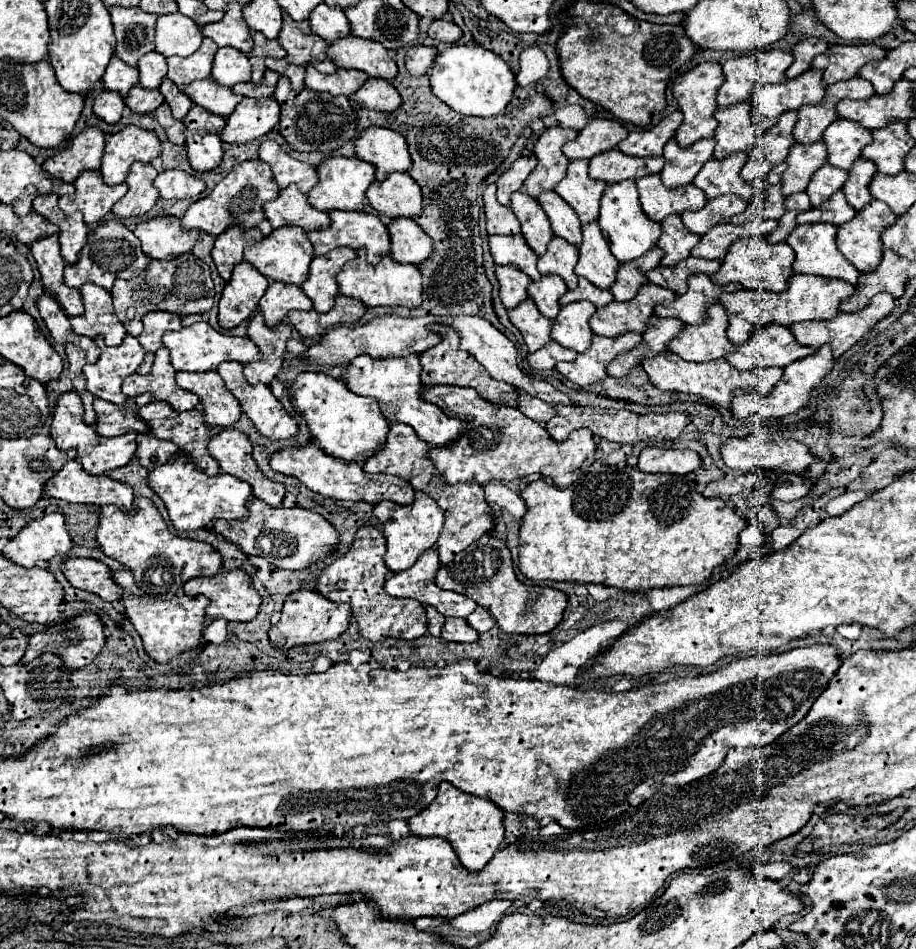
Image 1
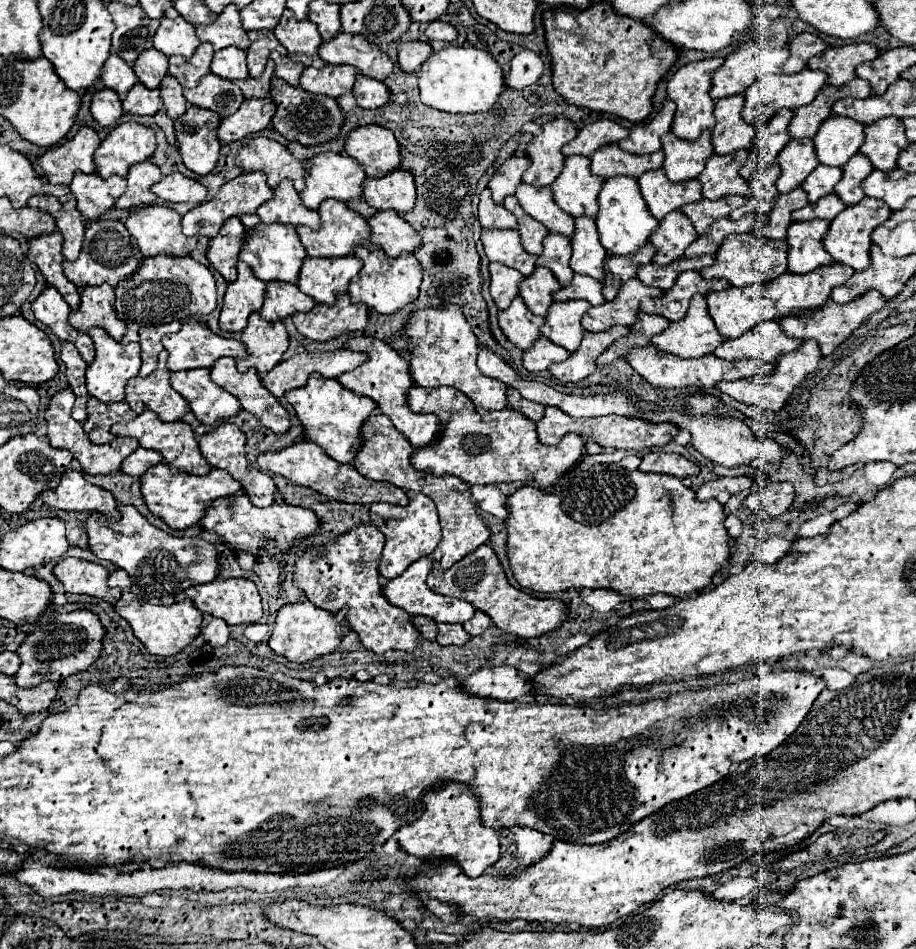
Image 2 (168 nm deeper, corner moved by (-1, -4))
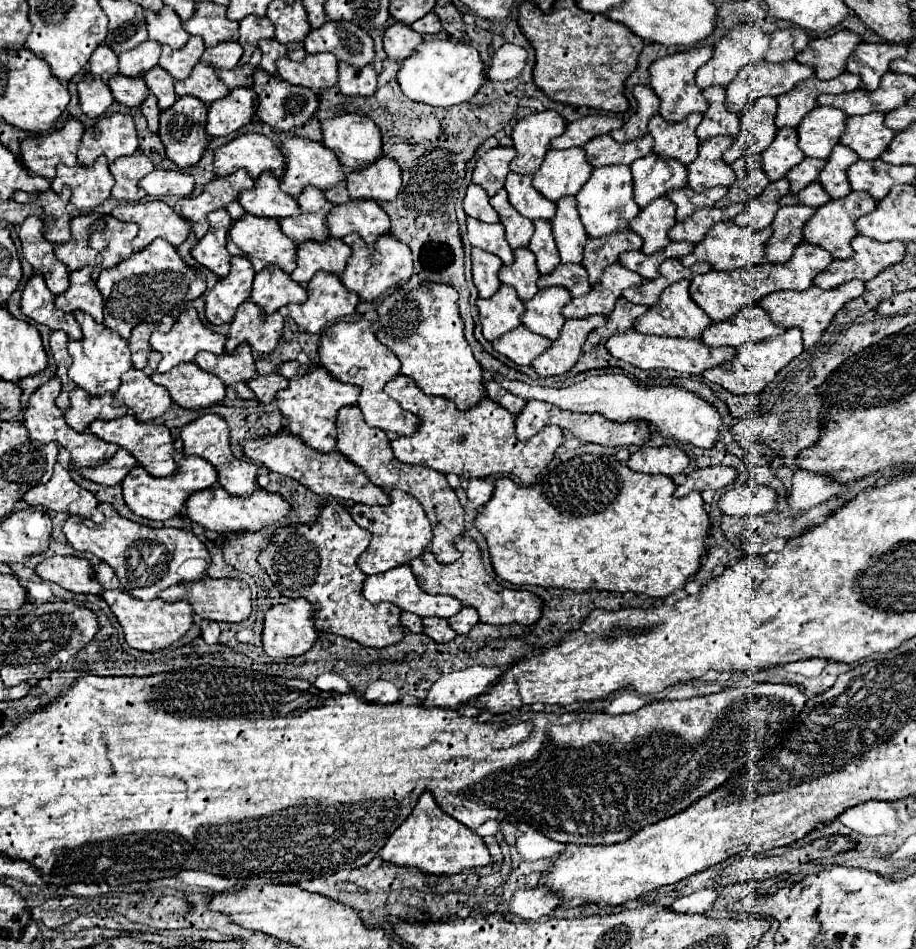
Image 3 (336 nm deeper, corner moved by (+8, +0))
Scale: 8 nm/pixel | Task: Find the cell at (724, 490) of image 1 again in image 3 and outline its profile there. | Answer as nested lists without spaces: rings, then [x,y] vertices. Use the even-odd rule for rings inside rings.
[[[706,467],[706,469],[694,469],[686,475],[686,483],[676,487],[676,495],[684,497],[690,491],[704,491],[704,489],[722,489],[736,481],[736,469],[734,467]]]

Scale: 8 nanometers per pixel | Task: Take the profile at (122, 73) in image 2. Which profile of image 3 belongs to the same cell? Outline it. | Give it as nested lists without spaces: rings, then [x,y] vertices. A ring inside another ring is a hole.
[[[100,45],[92,57],[90,57],[90,71],[98,77],[102,77],[104,81],[108,81],[112,75],[118,73],[118,55],[108,47],[108,45]]]

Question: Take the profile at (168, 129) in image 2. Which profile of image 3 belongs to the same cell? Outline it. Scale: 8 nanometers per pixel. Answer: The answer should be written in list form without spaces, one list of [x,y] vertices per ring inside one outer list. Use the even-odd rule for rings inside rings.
[[[150,93],[148,99],[140,105],[140,111],[142,111],[142,115],[146,117],[150,131],[156,133],[156,131],[158,131],[158,115],[160,115],[160,109],[158,109],[158,105],[156,105],[156,97],[154,97],[152,93]]]

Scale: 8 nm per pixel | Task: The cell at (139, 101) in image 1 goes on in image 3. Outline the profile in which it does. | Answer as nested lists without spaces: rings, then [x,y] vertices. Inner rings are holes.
[[[112,75],[112,79],[108,79],[108,87],[110,87],[114,99],[122,105],[128,105],[128,107],[140,107],[140,103],[150,93],[144,79],[140,79],[140,77]]]

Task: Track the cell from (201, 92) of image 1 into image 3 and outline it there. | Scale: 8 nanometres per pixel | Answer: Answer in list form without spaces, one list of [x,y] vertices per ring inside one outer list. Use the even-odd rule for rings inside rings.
[[[198,63],[188,79],[174,81],[174,89],[180,97],[190,95],[190,97],[204,101],[206,105],[210,105],[230,93],[228,87],[220,81],[216,69],[208,63]]]

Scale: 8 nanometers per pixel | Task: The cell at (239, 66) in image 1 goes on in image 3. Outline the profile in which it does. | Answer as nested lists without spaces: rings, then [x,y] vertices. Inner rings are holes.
[[[218,43],[204,51],[202,61],[214,65],[216,69],[234,69],[242,57],[240,43]]]

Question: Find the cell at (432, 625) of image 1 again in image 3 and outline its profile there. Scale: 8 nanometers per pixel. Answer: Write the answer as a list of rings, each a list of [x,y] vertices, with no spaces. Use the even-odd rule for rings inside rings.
[[[402,611],[402,625],[412,633],[422,633],[422,629],[424,629],[422,617],[418,617],[414,613],[408,613],[408,611]]]

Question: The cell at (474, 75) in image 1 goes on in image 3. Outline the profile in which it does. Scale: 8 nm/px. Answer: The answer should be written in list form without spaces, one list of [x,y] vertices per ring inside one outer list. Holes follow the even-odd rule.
[[[432,39],[422,41],[416,51],[400,63],[396,79],[408,99],[432,107],[452,107],[472,99],[472,95],[486,81],[486,73],[484,63],[474,47],[450,39]]]

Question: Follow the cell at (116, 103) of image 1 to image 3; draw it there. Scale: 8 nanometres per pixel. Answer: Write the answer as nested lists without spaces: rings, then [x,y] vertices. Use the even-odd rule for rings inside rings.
[[[88,73],[82,81],[78,81],[78,97],[82,111],[92,119],[100,117],[114,103],[108,85],[92,73]]]

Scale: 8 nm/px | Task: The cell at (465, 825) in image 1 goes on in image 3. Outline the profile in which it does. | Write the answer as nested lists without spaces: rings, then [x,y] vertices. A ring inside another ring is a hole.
[[[422,793],[410,817],[392,833],[378,853],[382,861],[398,867],[416,867],[426,875],[456,875],[490,863],[490,853],[484,841],[466,825],[446,815],[430,793]]]

